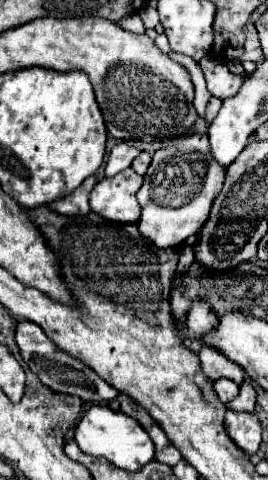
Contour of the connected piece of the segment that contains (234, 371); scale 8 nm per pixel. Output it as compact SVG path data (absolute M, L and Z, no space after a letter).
M203 345L203 347L199 349L199 361L201 361L203 373L205 373L211 381L215 381L215 379L219 379L219 377L229 377L229 379L233 379L237 385L241 385L243 379L245 379L245 371L243 371L237 363L233 363L231 359L227 359L223 353L219 353L215 347Z

